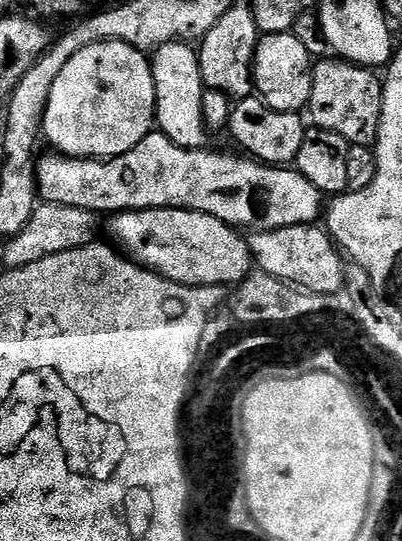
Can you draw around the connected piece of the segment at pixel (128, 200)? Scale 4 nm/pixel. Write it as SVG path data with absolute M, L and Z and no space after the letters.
M150 132L143 140L139 140L139 144L135 144L135 148L131 148L127 152L123 152L114 158L67 158L63 154L48 152L49 154L41 154L40 157L36 159L37 192L42 203L85 209L96 216L103 216L103 214L105 214L104 216L112 216L114 214L120 214L123 210L190 210L191 212L203 212L207 216L215 216L234 228L246 226L249 232L278 230L279 228L287 228L288 226L307 226L316 223L318 219L322 217L323 202L321 206L321 201L323 201L323 195L321 190L315 188L315 184L311 184L311 180L307 180L307 176L303 176L296 168L270 166L248 156L242 156L240 153L237 153L238 155L220 154L219 151L213 149L214 148L202 148L199 150L188 150L187 148L179 148L179 144L175 144L167 135L160 132Z

